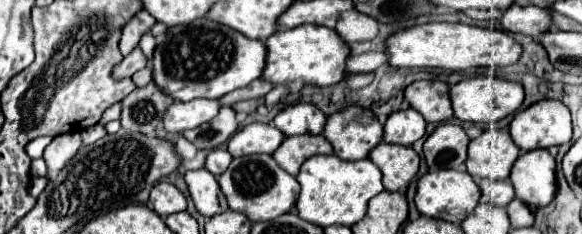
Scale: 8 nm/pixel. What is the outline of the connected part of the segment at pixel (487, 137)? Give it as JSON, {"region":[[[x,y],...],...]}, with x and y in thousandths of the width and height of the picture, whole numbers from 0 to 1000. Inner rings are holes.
{"region":[[[838,543],[804,620],[801,731],[818,765],[873,765],[893,637],[866,551]]]}

